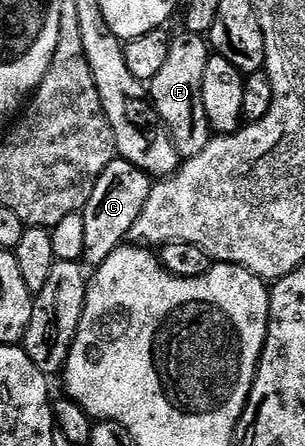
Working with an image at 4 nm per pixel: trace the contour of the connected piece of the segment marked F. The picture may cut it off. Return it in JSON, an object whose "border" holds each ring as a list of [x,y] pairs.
{"border":[[[177,31],[177,35],[171,36],[166,63],[150,81],[150,98],[181,156],[191,157],[202,153],[210,138],[206,105],[202,105],[202,73],[206,73],[210,43],[198,33]]]}

